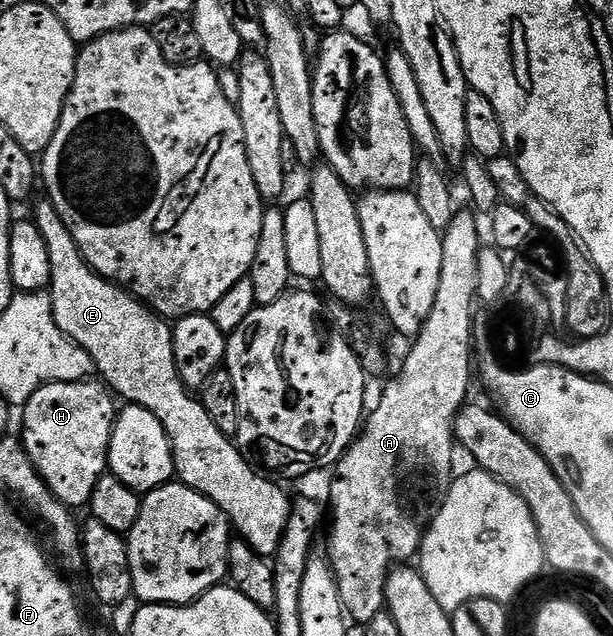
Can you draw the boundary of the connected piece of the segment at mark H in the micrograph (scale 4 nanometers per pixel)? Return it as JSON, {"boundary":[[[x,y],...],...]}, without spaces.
{"boundary":[[[84,381],[81,383],[46,383],[29,401],[22,404],[23,435],[21,442],[33,465],[45,485],[69,509],[86,508],[93,497],[93,489],[97,489],[97,481],[108,474],[107,454],[111,448],[111,434],[115,428],[117,414],[116,400],[112,392],[102,382]]]}

